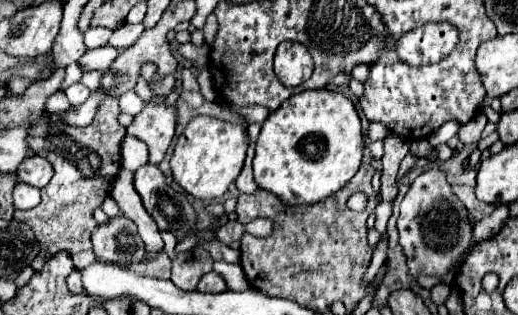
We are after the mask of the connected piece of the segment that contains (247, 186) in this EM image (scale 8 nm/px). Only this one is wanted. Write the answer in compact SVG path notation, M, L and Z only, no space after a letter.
M251 145L251 147L249 147L249 151L247 151L247 159L245 159L243 171L239 173L239 177L237 177L237 181L235 181L235 185L237 185L239 193L247 193L247 195L251 195L251 193L255 193L255 191L257 191L257 183L253 181L251 161L253 161L253 145Z

